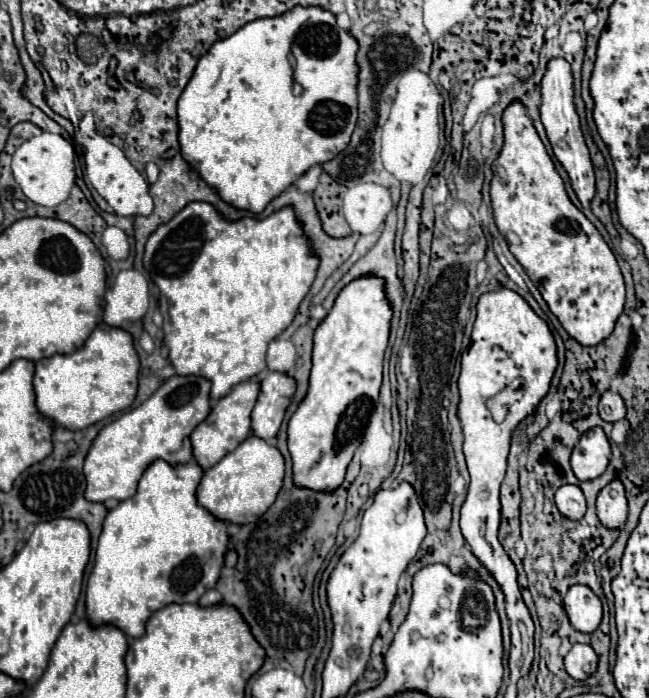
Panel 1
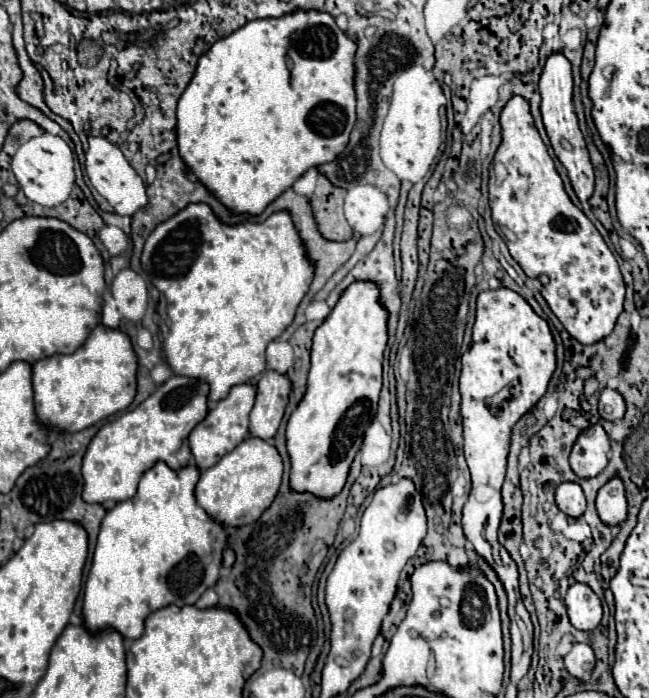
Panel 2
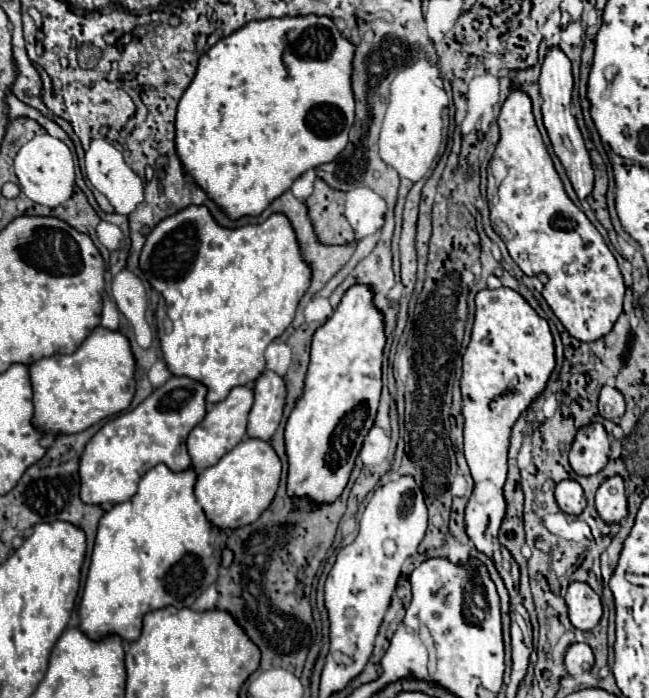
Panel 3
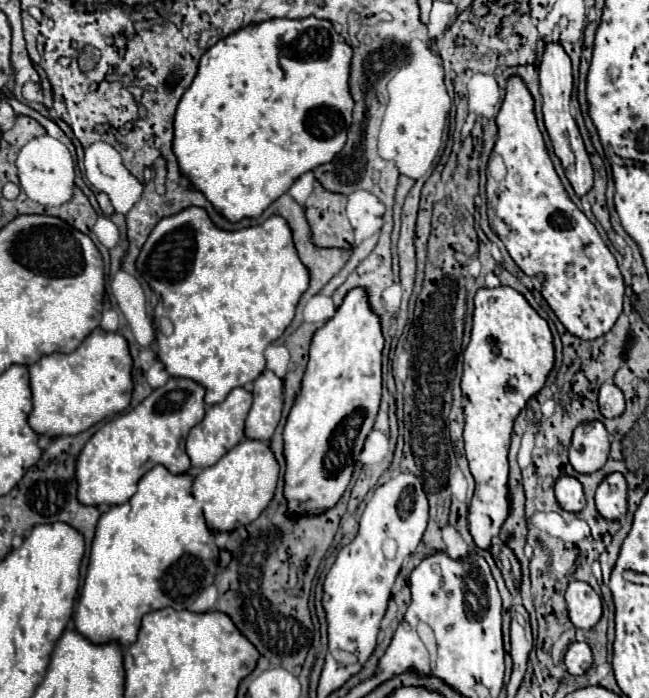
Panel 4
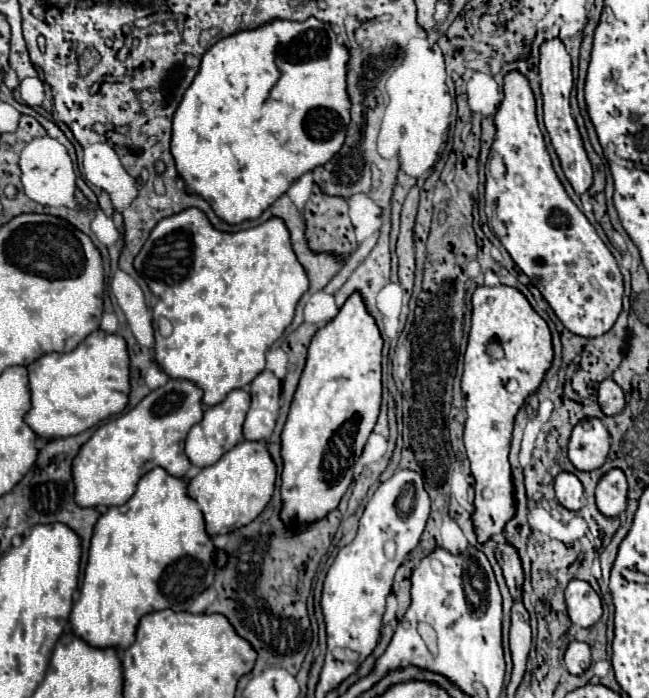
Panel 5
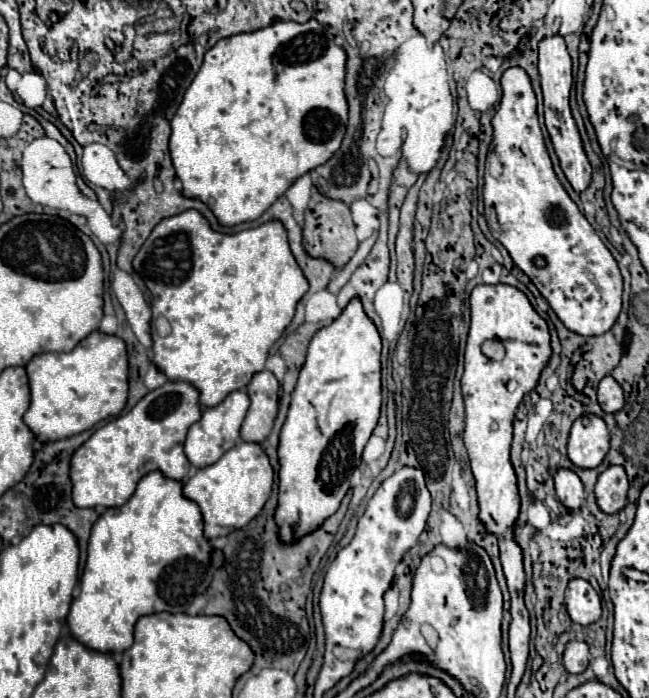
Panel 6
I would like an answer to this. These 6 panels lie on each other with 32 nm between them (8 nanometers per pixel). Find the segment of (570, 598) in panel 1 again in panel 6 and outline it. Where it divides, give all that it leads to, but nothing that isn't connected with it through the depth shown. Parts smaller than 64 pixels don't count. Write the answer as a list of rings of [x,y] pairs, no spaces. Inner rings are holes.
[[[572,578],[566,588],[566,608],[574,624],[590,626],[594,624],[602,614],[600,596],[596,590],[580,578]]]

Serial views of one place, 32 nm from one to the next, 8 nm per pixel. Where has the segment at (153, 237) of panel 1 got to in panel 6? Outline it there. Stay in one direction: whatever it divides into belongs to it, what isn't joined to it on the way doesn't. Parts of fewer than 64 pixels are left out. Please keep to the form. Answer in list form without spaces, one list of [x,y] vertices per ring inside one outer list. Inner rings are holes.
[[[186,210],[186,212],[178,214],[178,216],[170,216],[170,218],[162,220],[154,228],[154,232],[148,236],[146,244],[142,244],[140,252],[136,254],[136,258],[134,258],[134,270],[136,270],[136,274],[142,276],[142,280],[148,286],[148,290],[156,298],[154,306],[151,306],[152,318],[150,325],[153,338],[152,352],[154,352],[152,362],[158,366],[158,370],[162,370],[168,376],[168,380],[184,380],[184,382],[190,382],[192,386],[196,386],[200,390],[200,404],[208,406],[208,408],[220,404],[230,392],[246,388],[250,384],[252,376],[264,370],[264,362],[266,362],[268,350],[282,336],[282,332],[286,330],[286,326],[292,322],[296,304],[298,304],[298,300],[308,290],[308,280],[302,274],[298,262],[294,260],[294,254],[290,252],[286,228],[282,228],[280,220],[270,220],[270,222],[264,222],[262,226],[248,228],[248,230],[242,230],[242,232],[236,232],[236,234],[220,234],[220,232],[216,232],[216,230],[210,228],[208,220],[198,210]]]

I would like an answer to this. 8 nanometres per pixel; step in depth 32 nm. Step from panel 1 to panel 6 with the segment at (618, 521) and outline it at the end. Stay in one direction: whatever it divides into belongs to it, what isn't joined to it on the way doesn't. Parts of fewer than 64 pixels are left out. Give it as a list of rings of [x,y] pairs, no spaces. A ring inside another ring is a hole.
[[[610,466],[596,482],[596,502],[604,514],[618,514],[626,506],[628,478],[622,466]]]

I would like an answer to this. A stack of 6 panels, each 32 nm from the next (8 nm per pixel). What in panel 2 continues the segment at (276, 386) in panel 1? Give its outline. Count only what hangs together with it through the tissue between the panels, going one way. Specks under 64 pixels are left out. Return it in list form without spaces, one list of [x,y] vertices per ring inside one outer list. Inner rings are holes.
[[[268,370],[256,386],[258,394],[250,412],[250,436],[256,434],[262,440],[270,440],[282,422],[292,392],[292,382],[284,374]]]

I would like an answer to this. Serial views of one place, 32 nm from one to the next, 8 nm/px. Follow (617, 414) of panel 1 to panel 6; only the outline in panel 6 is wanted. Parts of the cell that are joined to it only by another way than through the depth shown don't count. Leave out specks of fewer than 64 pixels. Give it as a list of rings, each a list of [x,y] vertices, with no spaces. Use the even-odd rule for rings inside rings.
[[[612,376],[602,378],[598,386],[598,404],[606,414],[614,414],[624,408],[624,392]]]

